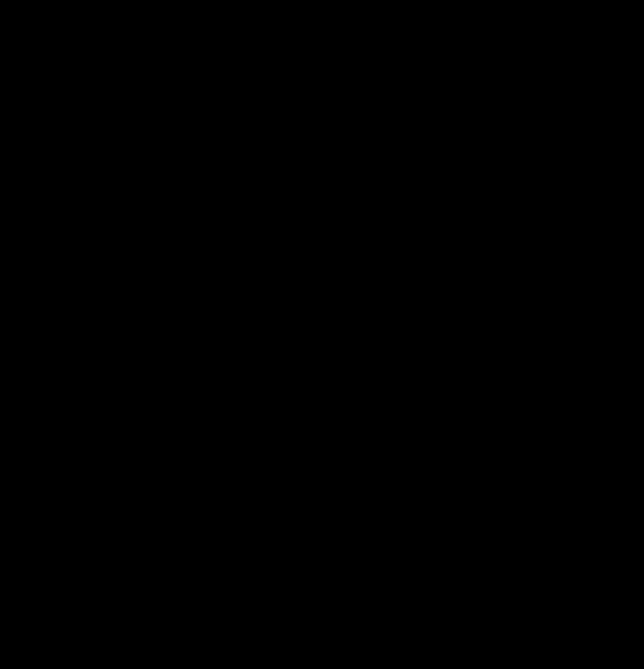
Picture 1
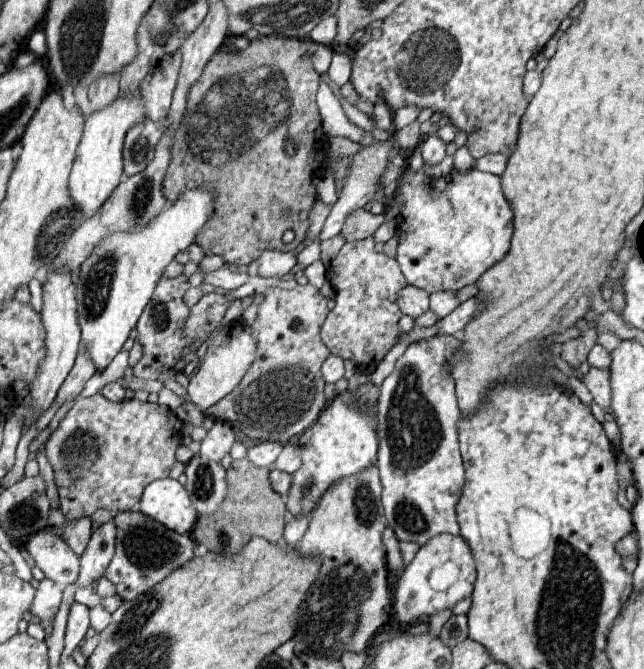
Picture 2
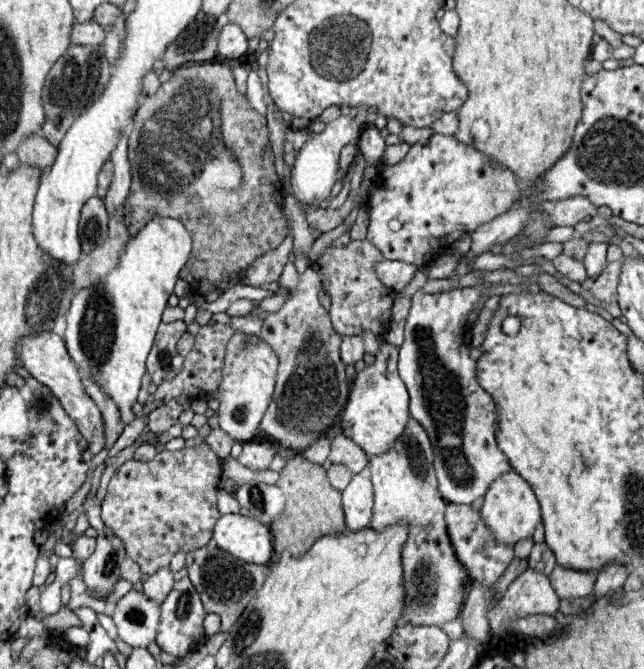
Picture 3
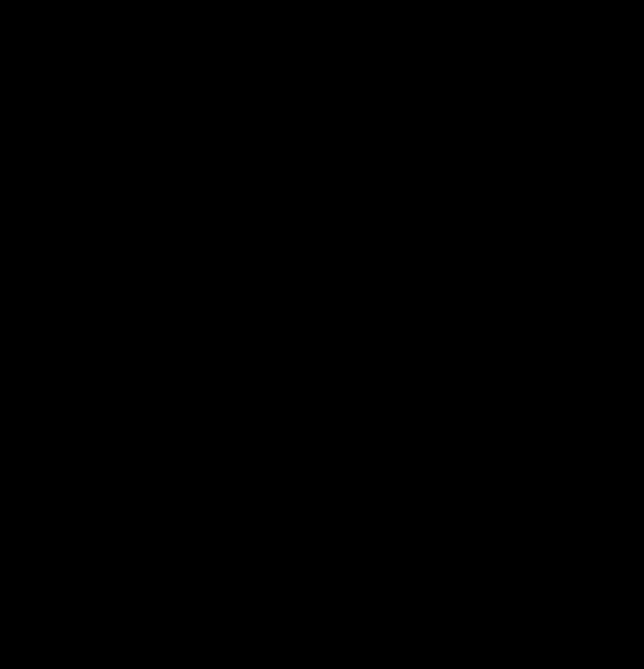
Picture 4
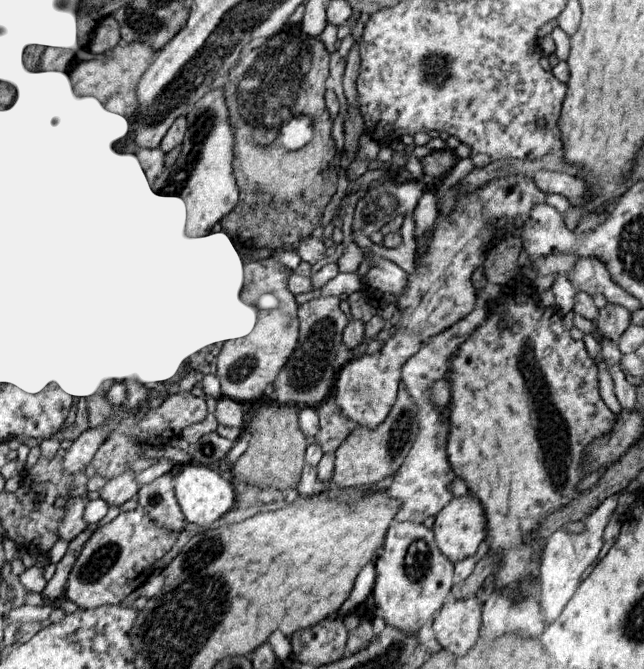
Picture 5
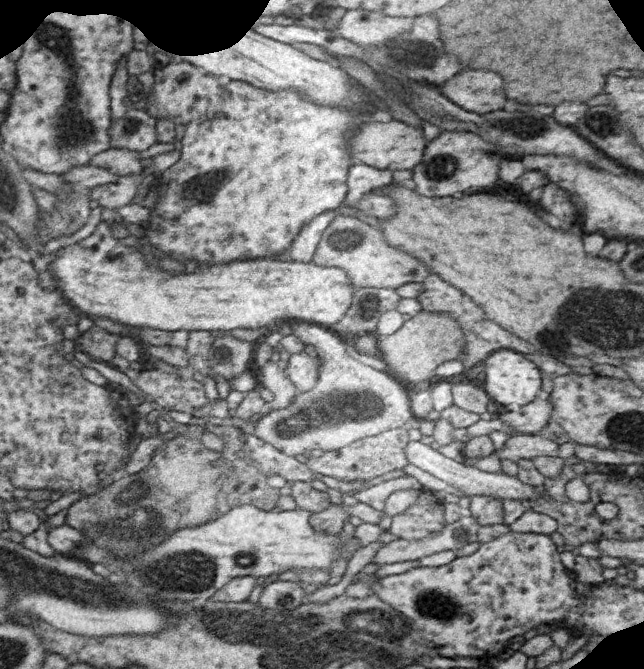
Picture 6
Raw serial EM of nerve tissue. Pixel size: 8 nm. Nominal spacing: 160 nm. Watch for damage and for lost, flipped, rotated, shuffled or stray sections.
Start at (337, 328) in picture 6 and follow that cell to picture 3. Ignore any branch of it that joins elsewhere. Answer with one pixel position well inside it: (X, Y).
(344, 451)

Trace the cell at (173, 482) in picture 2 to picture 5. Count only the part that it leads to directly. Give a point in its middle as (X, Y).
(202, 490)

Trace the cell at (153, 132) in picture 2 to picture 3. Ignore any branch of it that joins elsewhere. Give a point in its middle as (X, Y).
(94, 219)

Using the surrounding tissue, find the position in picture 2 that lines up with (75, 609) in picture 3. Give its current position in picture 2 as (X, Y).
(3, 520)

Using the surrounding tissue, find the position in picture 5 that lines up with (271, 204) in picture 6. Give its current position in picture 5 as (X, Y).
(480, 382)

